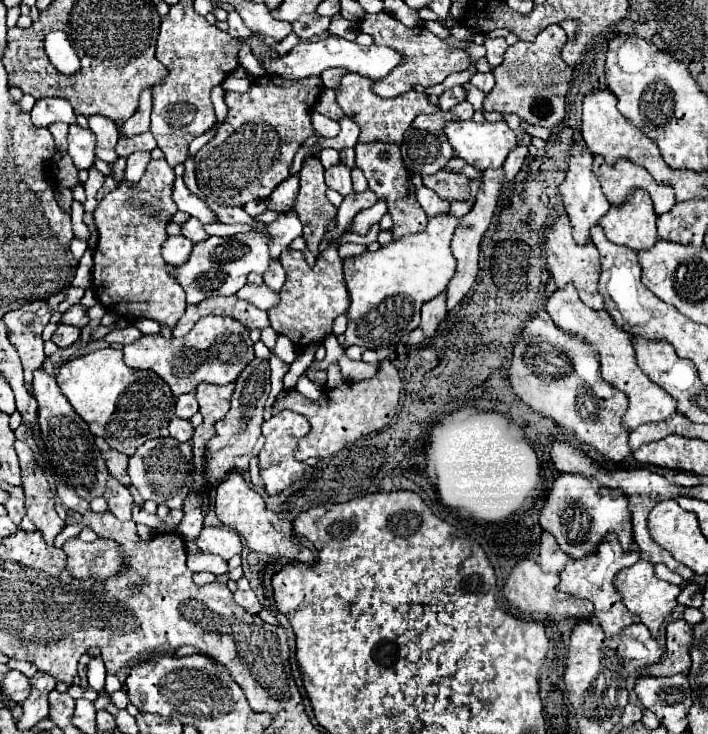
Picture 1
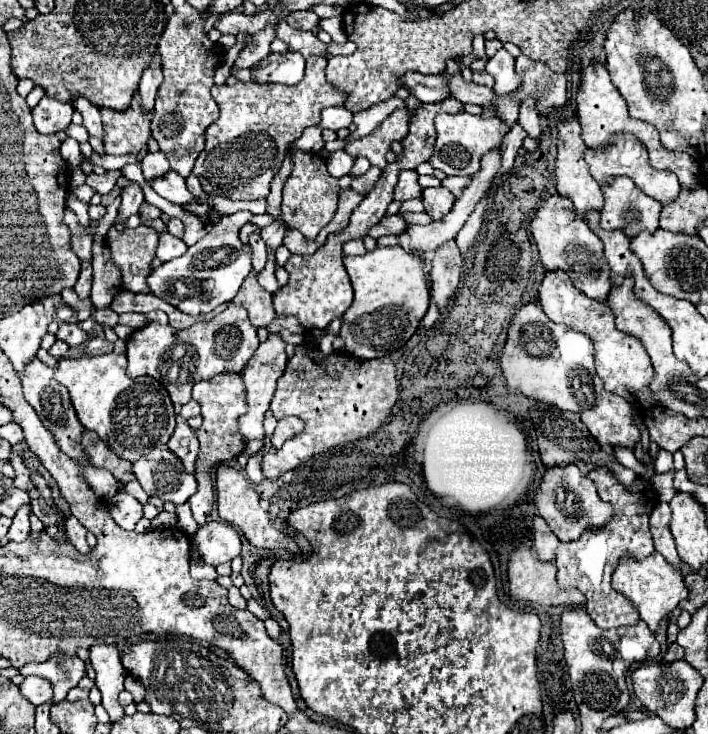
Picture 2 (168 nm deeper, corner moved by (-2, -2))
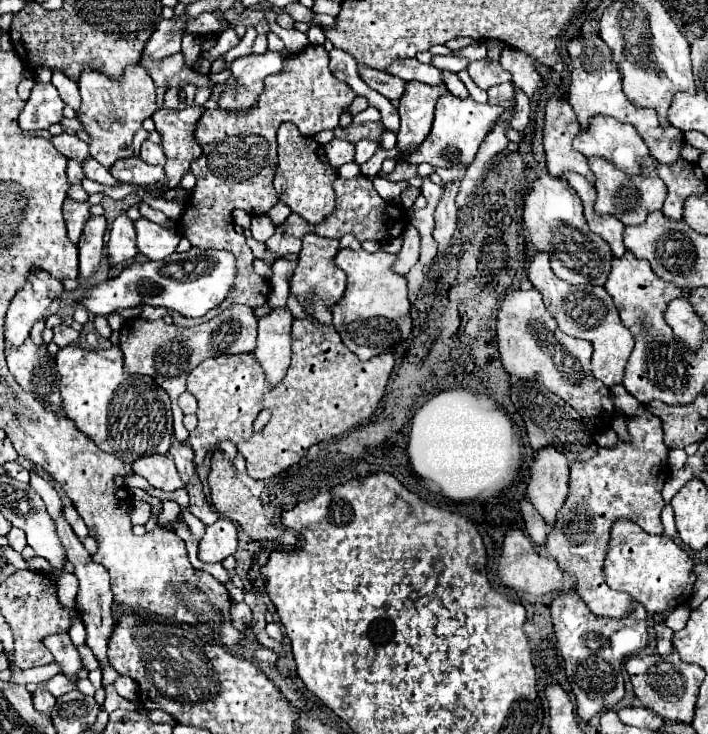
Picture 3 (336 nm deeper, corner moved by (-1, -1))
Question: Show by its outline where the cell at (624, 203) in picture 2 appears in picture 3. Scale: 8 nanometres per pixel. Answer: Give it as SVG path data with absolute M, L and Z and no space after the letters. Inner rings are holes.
M591 157L589 167L595 175L595 189L597 189L597 201L595 201L595 211L597 213L611 213L615 215L623 225L637 225L645 221L649 213L655 209L663 207L663 201L667 197L665 183L659 179L655 167L655 159L647 157L641 161L641 173L639 175L629 175L623 173L621 169L615 169L615 165L603 157Z

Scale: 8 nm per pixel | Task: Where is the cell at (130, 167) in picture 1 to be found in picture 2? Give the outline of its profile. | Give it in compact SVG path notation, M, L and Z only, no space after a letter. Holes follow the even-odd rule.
M130 182L130 184L122 190L122 204L120 204L120 210L118 210L120 220L116 222L116 228L118 228L118 230L124 230L124 226L122 226L124 218L130 216L130 214L136 214L142 202L144 202L144 196L142 196L140 184L138 184L138 182Z

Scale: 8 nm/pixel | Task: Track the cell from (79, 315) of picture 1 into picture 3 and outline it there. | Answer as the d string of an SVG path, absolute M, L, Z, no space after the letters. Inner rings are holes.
M67 323L57 325L57 327L53 329L53 333L55 333L53 343L57 343L59 347L67 347L67 345L71 345L71 343L77 343L77 341L79 341L79 333L77 333L75 329L71 329Z

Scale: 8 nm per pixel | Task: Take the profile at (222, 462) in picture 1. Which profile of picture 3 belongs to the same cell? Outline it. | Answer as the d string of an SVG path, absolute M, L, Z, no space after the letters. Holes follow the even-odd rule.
M289 307L271 309L269 315L259 319L259 337L255 347L255 357L267 375L267 381L275 385L285 377L291 363L291 323L293 313Z

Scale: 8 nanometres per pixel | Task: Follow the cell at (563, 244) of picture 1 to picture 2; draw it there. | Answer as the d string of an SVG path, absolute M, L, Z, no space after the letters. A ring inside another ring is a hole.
M550 196L536 212L536 218L532 220L532 236L536 240L540 260L546 270L564 270L574 286L584 292L592 300L604 302L610 294L610 276L606 258L602 254L602 242L600 238L588 230L586 222L578 222L574 214L574 206L570 200L562 196Z

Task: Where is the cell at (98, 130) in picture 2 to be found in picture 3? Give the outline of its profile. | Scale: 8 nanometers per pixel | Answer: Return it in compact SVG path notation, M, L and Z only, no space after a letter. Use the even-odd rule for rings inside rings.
M53 69L53 81L51 81L51 83L57 87L61 99L63 99L69 107L73 107L73 109L81 107L81 97L79 97L79 89L77 89L77 83L75 83L75 81L71 81L71 79L69 79L67 75L63 75L59 69Z

